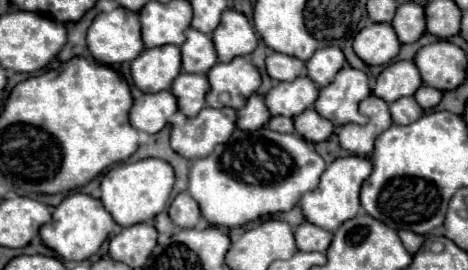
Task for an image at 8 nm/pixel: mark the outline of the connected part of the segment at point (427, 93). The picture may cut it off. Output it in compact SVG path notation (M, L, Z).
M422 84L422 86L416 90L414 98L416 98L416 102L418 102L424 110L432 110L432 108L436 108L436 106L440 104L440 100L442 100L442 92L436 90L436 88L432 88L432 86Z

